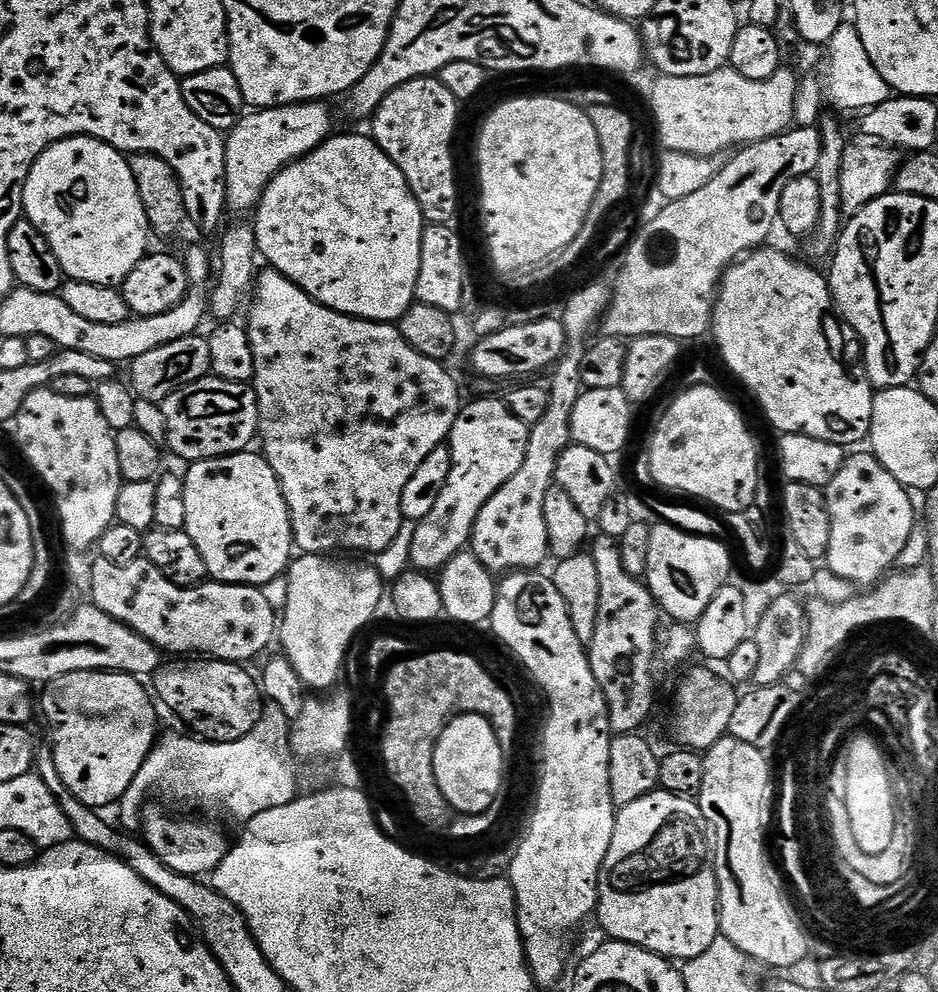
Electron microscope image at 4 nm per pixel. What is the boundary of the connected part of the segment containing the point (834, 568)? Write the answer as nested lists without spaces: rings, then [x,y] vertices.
[[[856,450],[845,459],[842,470],[834,474],[834,482],[826,489],[830,510],[830,546],[826,567],[840,578],[848,579],[857,586],[875,586],[897,567],[897,560],[906,547],[914,529],[918,526],[916,508],[912,496],[903,488],[901,477],[890,474],[882,462],[868,450]]]

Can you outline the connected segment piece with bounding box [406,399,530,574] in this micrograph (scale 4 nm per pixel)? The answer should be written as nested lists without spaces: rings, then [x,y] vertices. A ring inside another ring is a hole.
[[[503,399],[476,400],[473,404],[465,403],[461,407],[452,427],[452,434],[446,441],[447,448],[452,453],[452,469],[449,477],[442,486],[434,508],[416,524],[414,538],[408,544],[406,556],[407,559],[412,559],[413,569],[425,574],[439,573],[452,558],[469,547],[474,522],[478,514],[482,514],[482,506],[486,506],[492,495],[502,486],[506,486],[506,482],[510,482],[510,478],[514,478],[514,474],[518,474],[518,469],[522,467],[528,449],[529,431],[529,425],[519,420]]]

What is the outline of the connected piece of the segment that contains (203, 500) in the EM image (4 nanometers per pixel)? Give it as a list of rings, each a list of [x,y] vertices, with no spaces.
[[[252,451],[197,460],[187,465],[188,473],[182,476],[186,490],[186,522],[183,529],[190,534],[190,538],[194,538],[194,546],[198,546],[202,558],[206,558],[209,577],[222,584],[268,586],[271,580],[285,575],[294,556],[292,523],[282,486],[268,459],[259,451]]]

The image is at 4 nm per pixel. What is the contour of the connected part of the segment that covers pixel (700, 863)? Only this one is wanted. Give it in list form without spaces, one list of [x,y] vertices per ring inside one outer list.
[[[663,790],[646,794],[617,811],[614,838],[602,862],[600,897],[594,913],[605,937],[645,948],[673,962],[698,958],[714,943],[720,936],[720,887],[705,824],[695,799]]]

